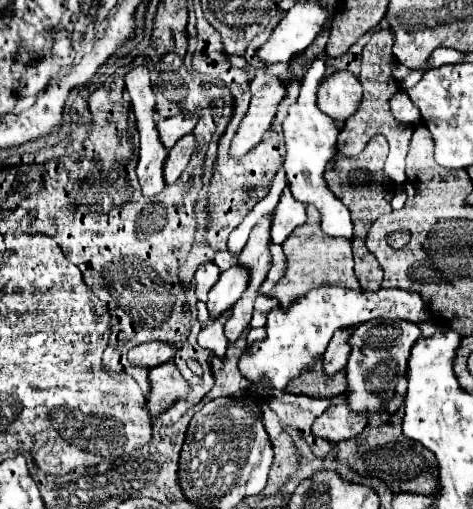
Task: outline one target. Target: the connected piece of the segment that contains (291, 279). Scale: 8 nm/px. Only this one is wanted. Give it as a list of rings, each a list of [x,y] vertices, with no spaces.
[[[307,204],[307,222],[293,232],[293,236],[285,242],[285,256],[287,256],[287,270],[285,276],[277,282],[273,298],[279,298],[279,306],[291,304],[295,296],[307,294],[307,290],[317,288],[319,284],[343,286],[351,290],[361,290],[355,274],[353,274],[353,254],[351,244],[345,238],[331,238],[321,230],[321,214],[313,204]]]

